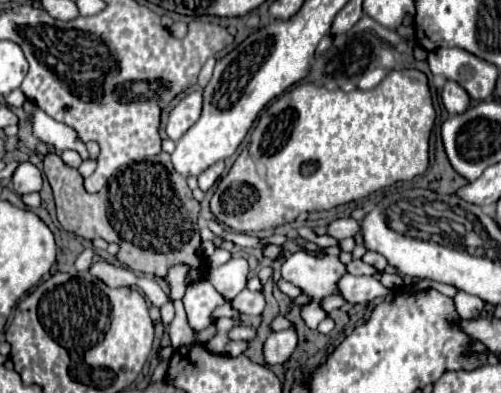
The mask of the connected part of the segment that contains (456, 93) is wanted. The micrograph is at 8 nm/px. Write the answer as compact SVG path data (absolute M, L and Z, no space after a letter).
M447 82L445 88L443 88L441 98L443 98L443 104L445 104L449 114L465 112L465 108L469 108L469 104L471 104L469 94L457 82Z

